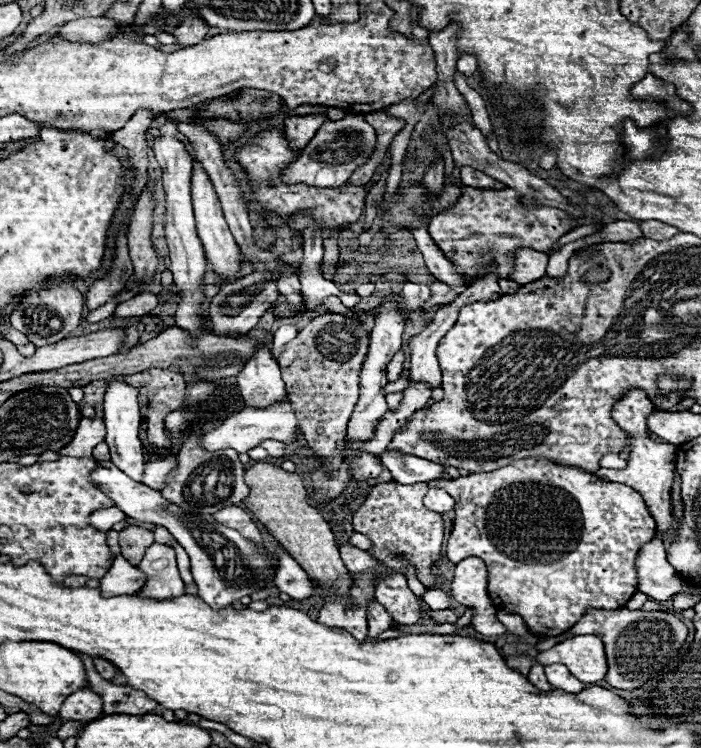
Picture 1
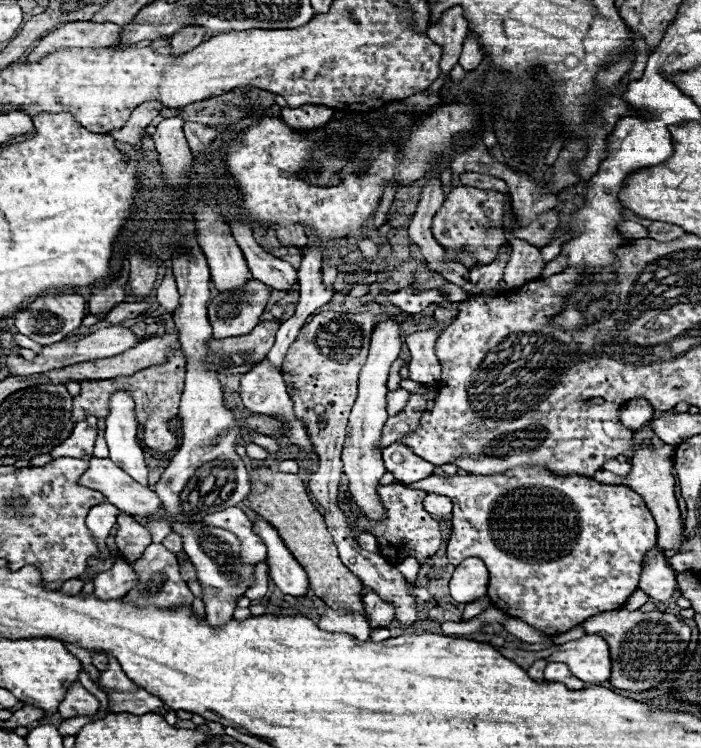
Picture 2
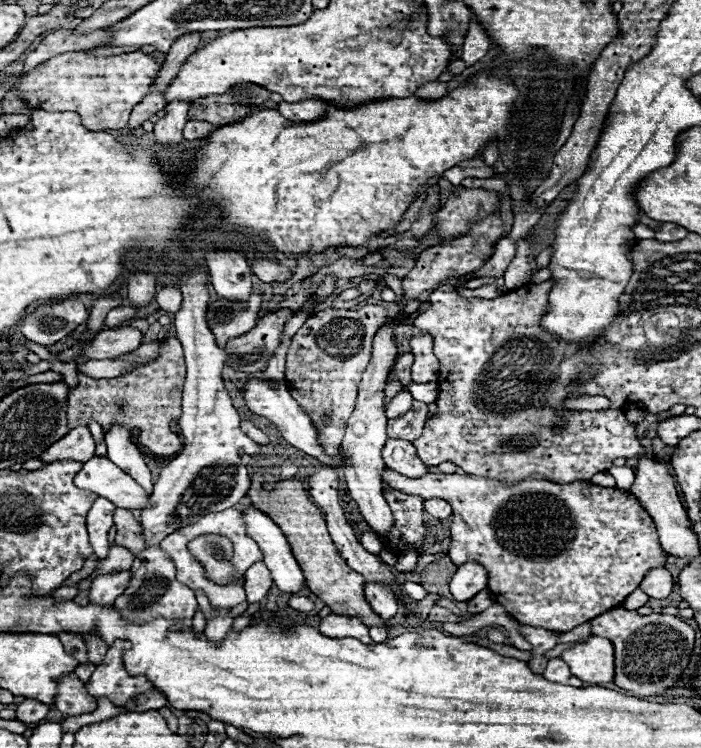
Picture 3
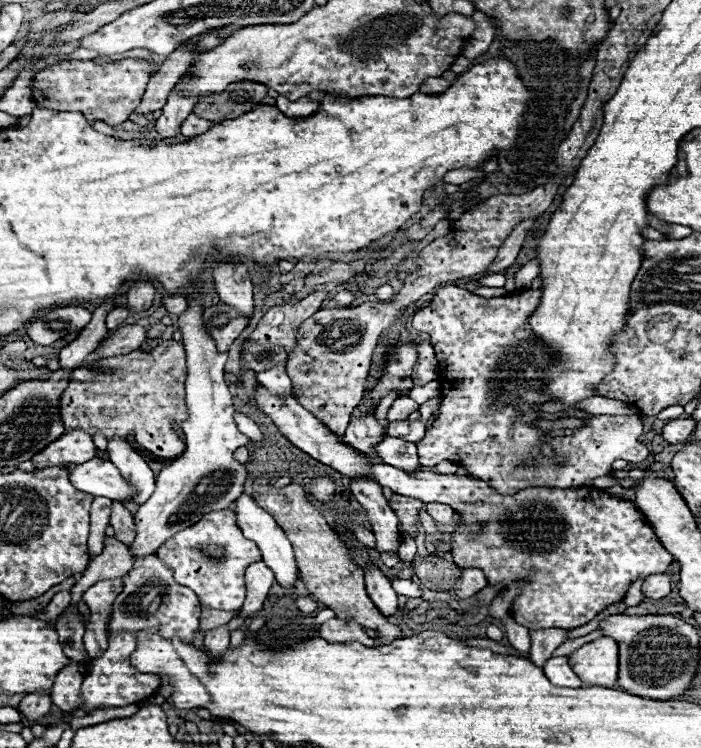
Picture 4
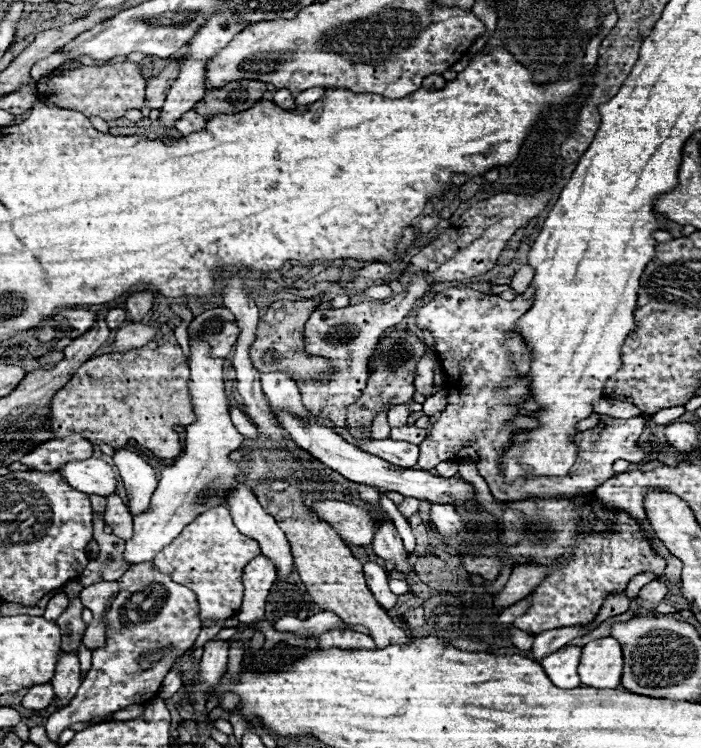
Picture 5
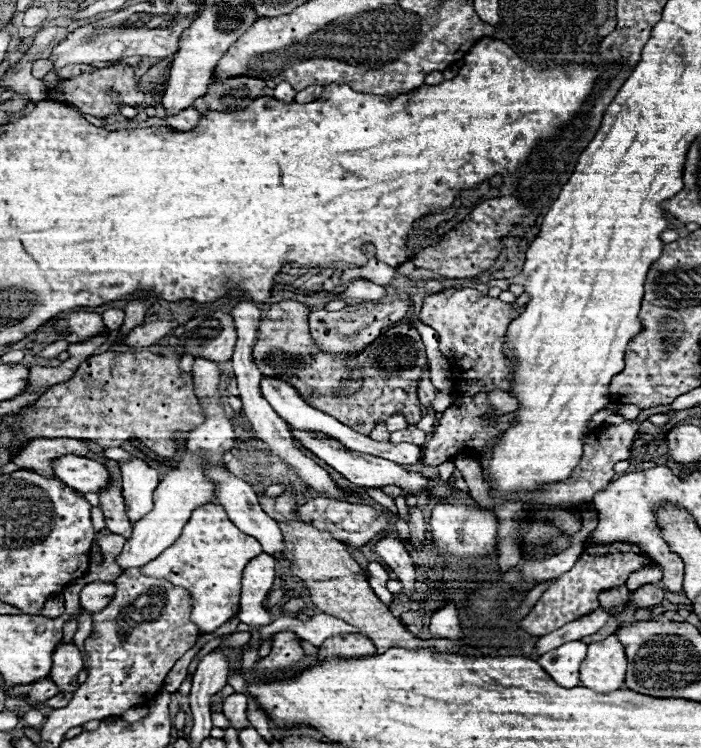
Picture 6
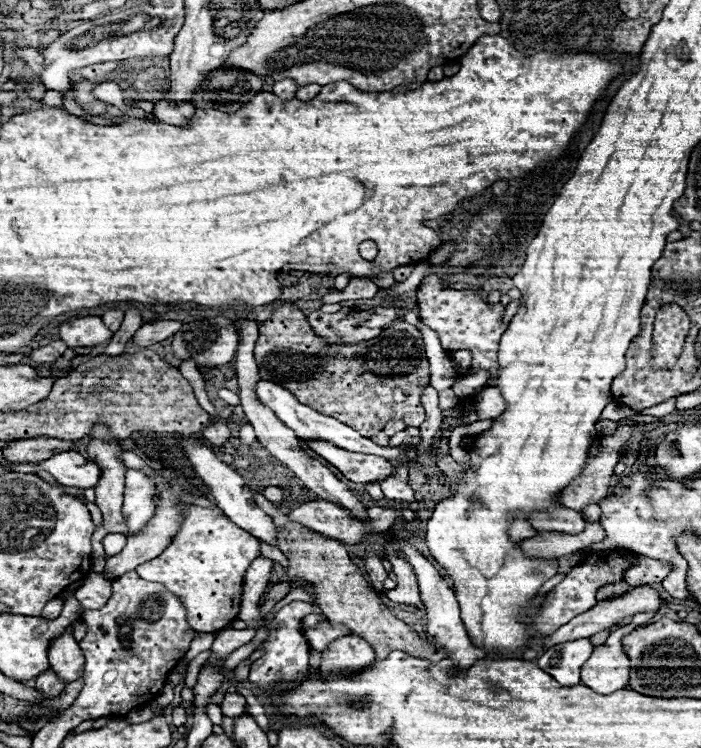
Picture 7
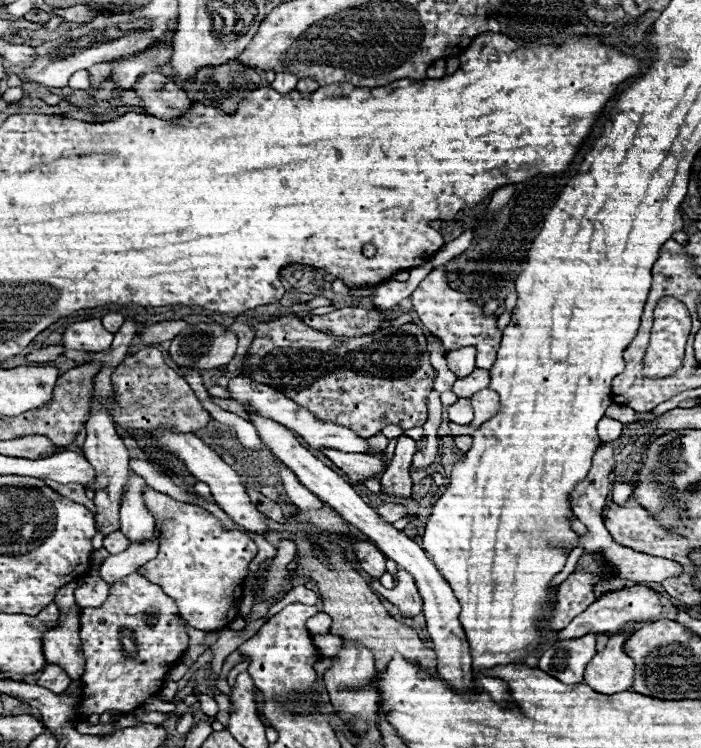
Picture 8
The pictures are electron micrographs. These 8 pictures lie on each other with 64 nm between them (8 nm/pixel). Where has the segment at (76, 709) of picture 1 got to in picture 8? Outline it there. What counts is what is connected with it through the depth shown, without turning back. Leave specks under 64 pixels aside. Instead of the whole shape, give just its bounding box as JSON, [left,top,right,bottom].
[42,582,84,680]

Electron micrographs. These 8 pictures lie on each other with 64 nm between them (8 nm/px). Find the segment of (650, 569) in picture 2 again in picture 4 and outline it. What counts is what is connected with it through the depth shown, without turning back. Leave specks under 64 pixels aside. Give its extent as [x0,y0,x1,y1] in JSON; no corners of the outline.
[642,574,670,600]

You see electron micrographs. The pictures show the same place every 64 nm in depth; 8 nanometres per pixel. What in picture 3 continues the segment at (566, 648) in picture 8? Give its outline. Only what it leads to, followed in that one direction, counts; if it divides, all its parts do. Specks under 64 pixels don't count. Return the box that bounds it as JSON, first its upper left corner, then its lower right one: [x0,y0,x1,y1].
[544,658,584,688]

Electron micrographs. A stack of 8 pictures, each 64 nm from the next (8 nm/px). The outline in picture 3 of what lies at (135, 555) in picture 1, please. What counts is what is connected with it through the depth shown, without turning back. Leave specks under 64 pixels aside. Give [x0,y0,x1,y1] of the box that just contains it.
[114,510,144,554]

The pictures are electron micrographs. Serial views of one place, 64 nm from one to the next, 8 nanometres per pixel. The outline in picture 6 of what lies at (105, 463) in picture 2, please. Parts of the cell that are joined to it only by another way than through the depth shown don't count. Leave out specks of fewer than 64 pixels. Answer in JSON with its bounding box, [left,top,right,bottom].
[52,454,108,492]

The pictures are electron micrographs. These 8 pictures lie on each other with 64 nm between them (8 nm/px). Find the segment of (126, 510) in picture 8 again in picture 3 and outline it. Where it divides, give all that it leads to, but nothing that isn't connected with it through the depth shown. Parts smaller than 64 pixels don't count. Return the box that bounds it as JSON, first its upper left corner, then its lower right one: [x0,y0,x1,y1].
[106,426,152,494]

